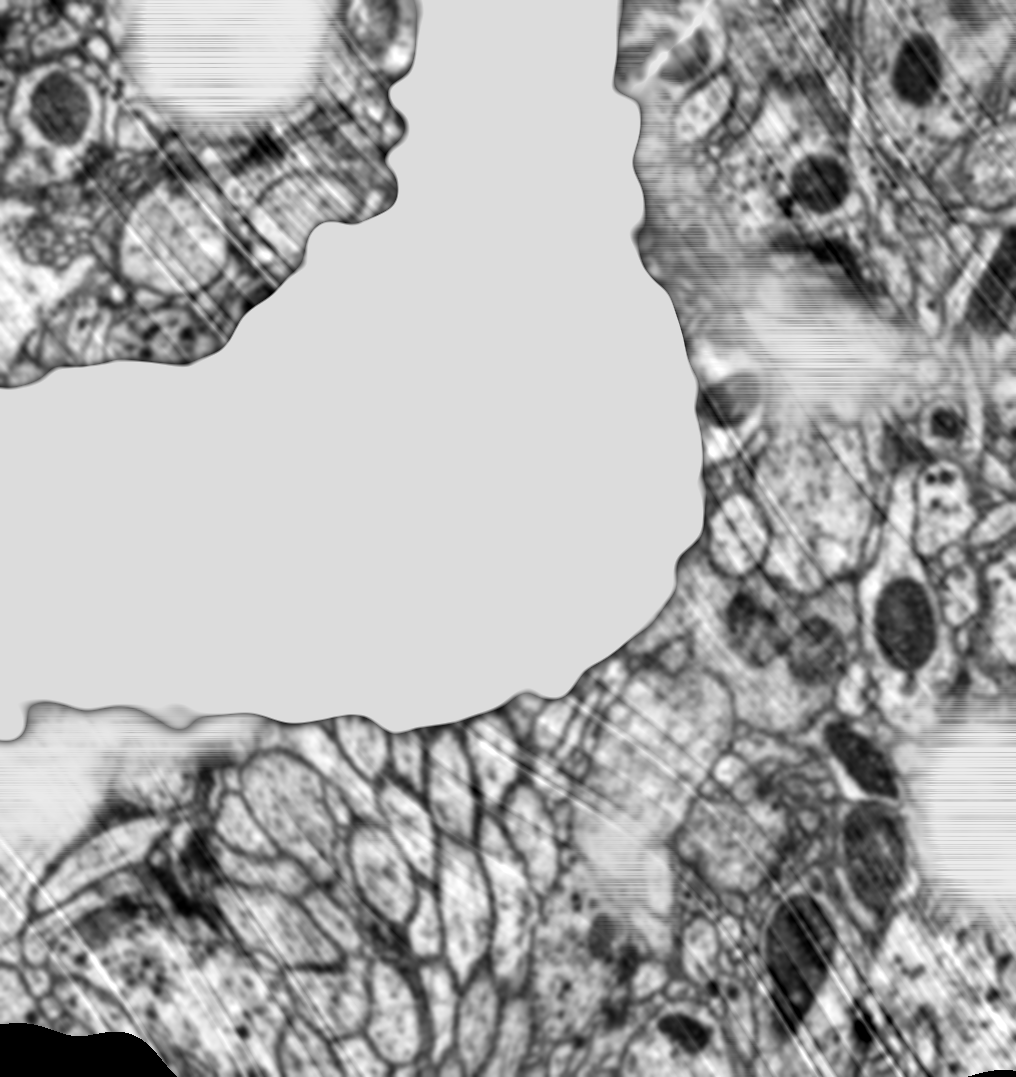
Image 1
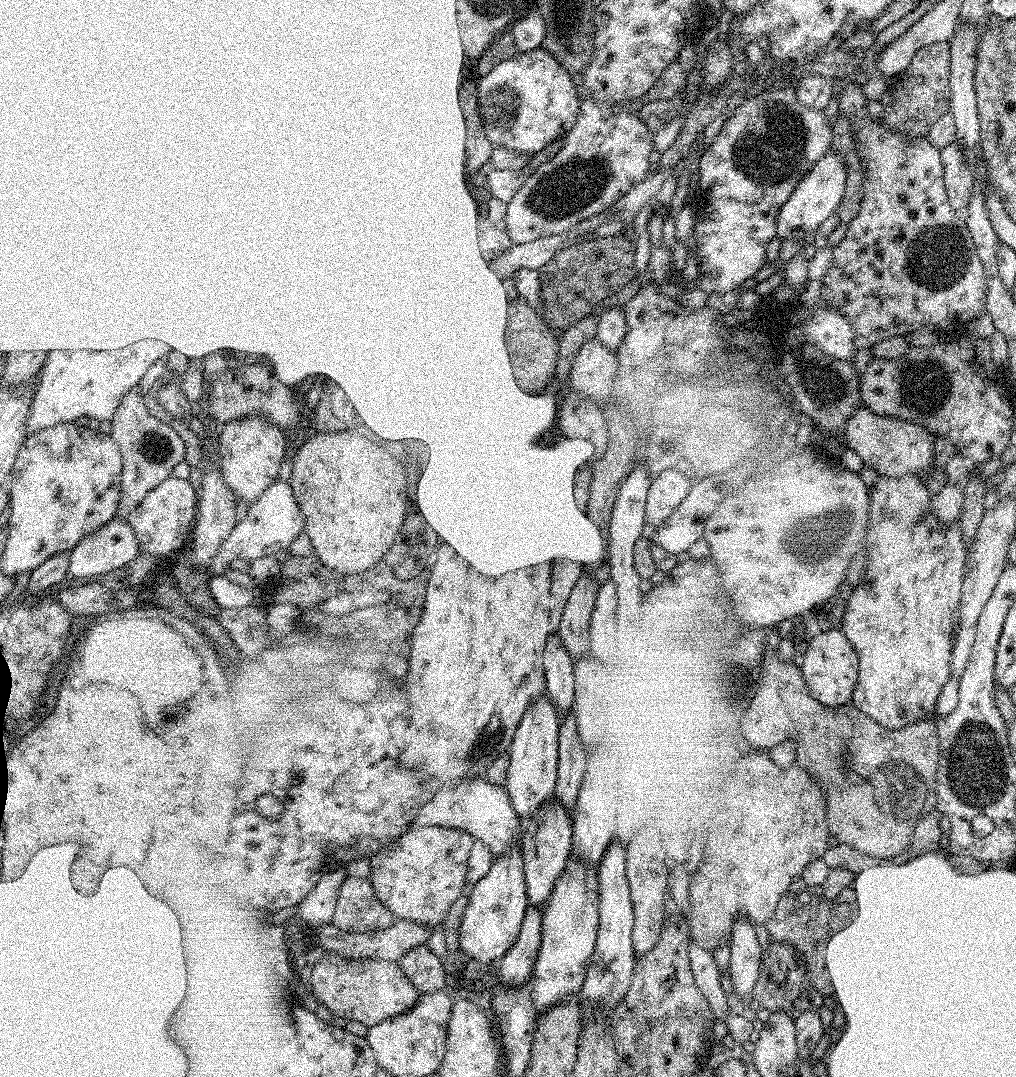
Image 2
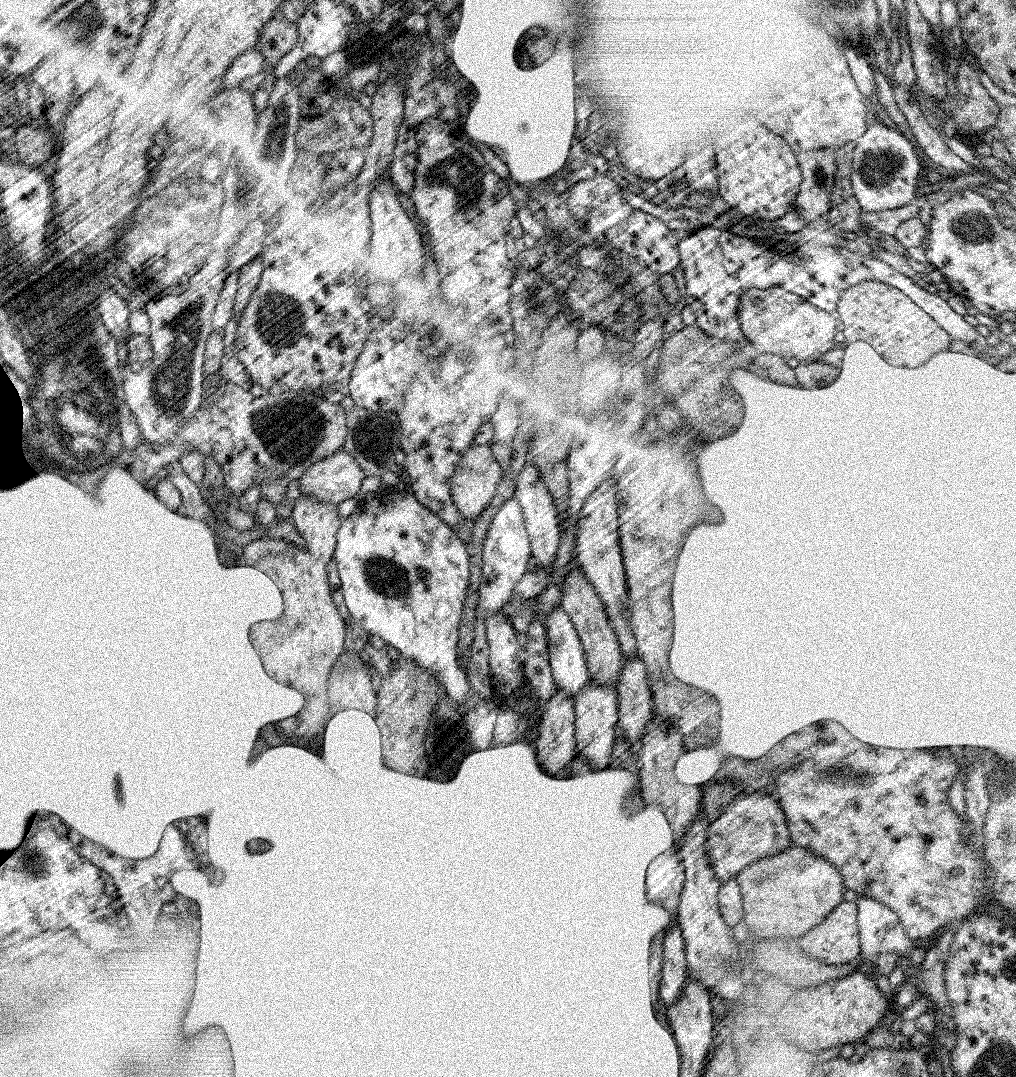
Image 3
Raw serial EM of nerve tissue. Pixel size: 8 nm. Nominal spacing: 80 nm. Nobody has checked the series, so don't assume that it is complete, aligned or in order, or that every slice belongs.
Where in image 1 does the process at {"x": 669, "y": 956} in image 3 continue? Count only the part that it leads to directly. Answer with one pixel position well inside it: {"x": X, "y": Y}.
{"x": 425, "y": 935}

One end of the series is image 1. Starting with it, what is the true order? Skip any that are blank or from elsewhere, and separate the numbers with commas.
1, 2, 3

